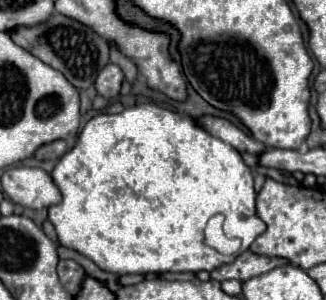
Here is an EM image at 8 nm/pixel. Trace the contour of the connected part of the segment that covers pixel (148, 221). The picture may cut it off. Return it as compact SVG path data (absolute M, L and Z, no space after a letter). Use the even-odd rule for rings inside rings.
M152 103L128 107L128 109L124 109L118 115L98 115L98 117L90 119L86 123L86 127L82 129L82 133L80 133L78 143L72 149L68 149L66 155L54 167L52 179L58 185L58 189L62 191L62 203L60 205L52 205L48 209L48 219L52 221L54 229L58 233L60 243L64 247L70 247L70 249L86 255L100 269L110 271L110 273L118 273L118 275L126 275L126 273L166 273L166 271L192 271L192 273L198 273L198 271L214 271L220 265L232 263L234 261L234 255L216 253L204 241L206 221L212 215L216 215L216 213L222 213L224 215L222 231L226 230L228 237L240 237L242 239L242 251L246 251L252 245L252 241L258 235L262 235L264 229L266 229L266 223L256 213L256 191L254 191L254 183L252 183L252 171L242 161L240 153L232 145L228 145L228 143L224 143L224 141L208 135L204 129L200 129L194 123L192 117L180 117L178 113L172 113L168 109L160 109L160 107L152 105Z

